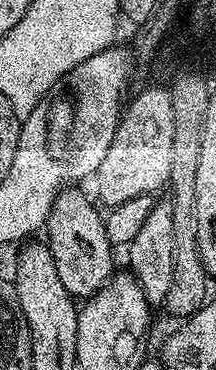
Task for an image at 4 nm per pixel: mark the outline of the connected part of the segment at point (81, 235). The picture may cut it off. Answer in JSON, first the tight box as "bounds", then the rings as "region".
{"bounds":[46,188,114,300],"region":[[[80,188],[61,190],[50,208],[46,223],[46,245],[50,256],[54,256],[54,268],[58,268],[58,276],[66,287],[66,292],[70,292],[76,300],[91,298],[106,285],[114,273],[114,247],[106,236],[105,215],[96,211],[97,203],[89,198]]]}

